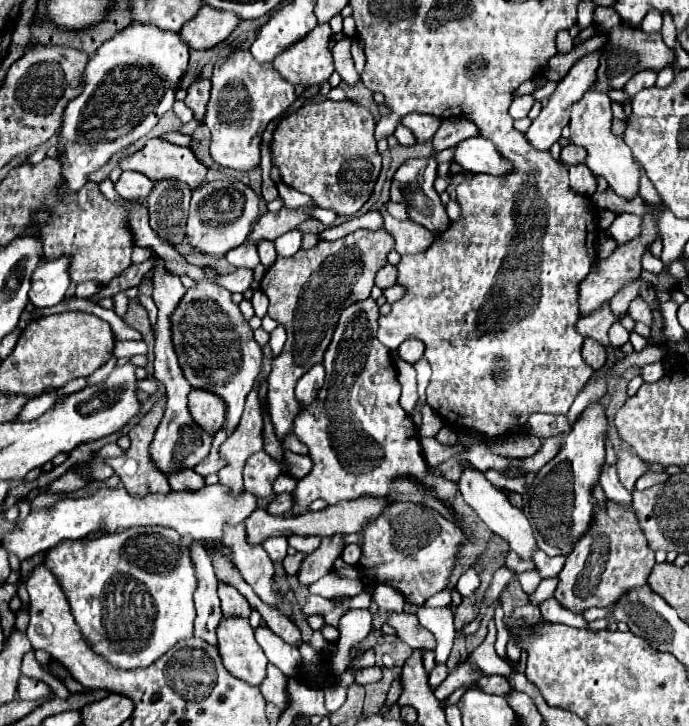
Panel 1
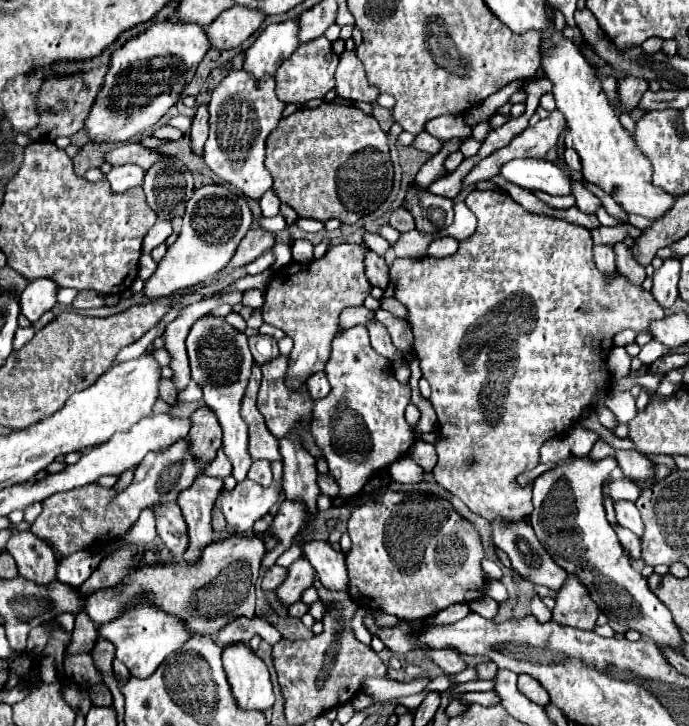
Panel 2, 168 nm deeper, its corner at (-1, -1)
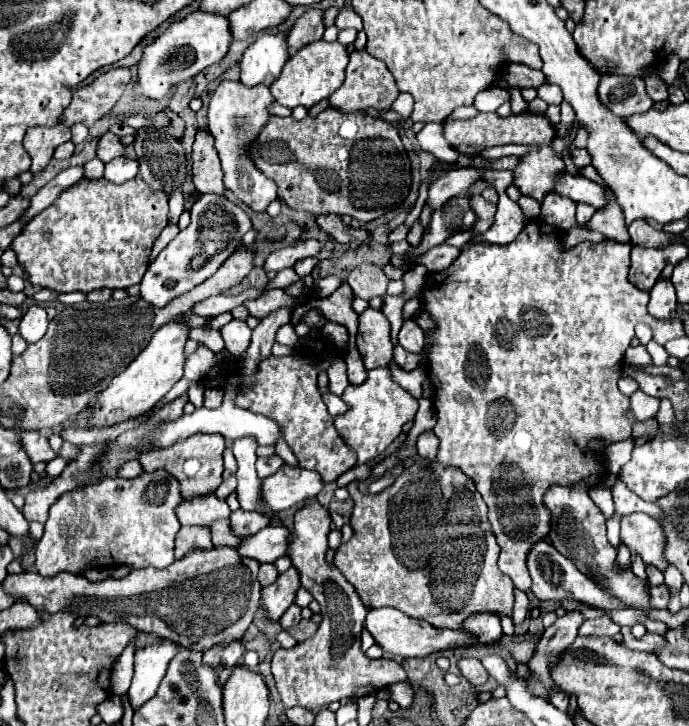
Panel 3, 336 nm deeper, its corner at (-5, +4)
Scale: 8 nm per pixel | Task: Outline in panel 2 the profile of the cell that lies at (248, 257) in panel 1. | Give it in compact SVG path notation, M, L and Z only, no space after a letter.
M264 252L264 256L260 256L260 258L256 258L252 264L248 264L246 270L248 270L248 274L260 274L260 272L268 270L274 262L276 262L274 252Z

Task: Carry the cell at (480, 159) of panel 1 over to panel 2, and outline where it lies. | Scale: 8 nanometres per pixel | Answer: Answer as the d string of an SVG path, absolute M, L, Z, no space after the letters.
M536 158L512 160L500 168L500 176L528 190L542 190L550 196L568 196L572 192L572 178L554 162Z

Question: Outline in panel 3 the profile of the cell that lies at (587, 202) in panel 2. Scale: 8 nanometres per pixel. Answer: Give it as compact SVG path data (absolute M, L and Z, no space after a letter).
M578 203L576 205L576 221L580 223L580 225L584 225L584 223L588 223L590 221L590 217L594 215L594 207L592 205L588 205L588 203Z

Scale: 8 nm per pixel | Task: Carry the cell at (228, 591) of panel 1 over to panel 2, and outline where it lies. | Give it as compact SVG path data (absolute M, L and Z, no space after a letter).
M238 618L238 620L234 620L232 624L228 624L226 628L222 628L222 630L218 632L218 636L214 638L214 642L216 642L220 648L226 648L226 644L238 644L238 642L248 644L254 636L260 636L260 638L262 638L264 642L268 642L270 646L274 646L276 642L282 640L280 632L278 632L274 626L270 626L268 622L264 622L264 620L260 620L260 618L252 618L252 620L248 620L248 618Z

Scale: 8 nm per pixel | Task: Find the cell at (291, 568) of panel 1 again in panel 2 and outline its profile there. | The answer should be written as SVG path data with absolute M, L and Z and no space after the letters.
M272 566L270 570L266 570L266 574L264 574L264 578L262 578L262 590L276 590L282 582L284 582L284 578L286 578L286 568L282 568L282 566Z

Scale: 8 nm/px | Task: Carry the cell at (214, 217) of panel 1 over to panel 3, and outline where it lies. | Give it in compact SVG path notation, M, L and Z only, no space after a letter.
M202 193L190 209L190 217L190 225L180 231L148 265L148 271L140 283L140 297L154 307L164 307L176 295L194 289L214 275L214 271L218 271L218 267L236 251L242 235L252 229L248 213L238 203L218 193Z

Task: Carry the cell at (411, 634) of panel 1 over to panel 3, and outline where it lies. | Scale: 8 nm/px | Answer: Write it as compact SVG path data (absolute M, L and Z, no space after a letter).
M460 659L458 669L472 685L482 685L488 679L488 673L484 671L484 667L478 659Z

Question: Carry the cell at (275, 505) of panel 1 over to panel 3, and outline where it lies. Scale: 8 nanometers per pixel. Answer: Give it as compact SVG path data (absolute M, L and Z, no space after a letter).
M238 509L230 515L230 525L236 535L256 535L260 529L270 525L268 521L270 521L268 515L256 511L244 511L244 509Z

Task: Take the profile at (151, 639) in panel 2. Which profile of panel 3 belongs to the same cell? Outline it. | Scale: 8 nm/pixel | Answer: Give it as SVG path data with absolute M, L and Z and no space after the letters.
M158 639L156 643L150 643L146 647L136 649L134 653L134 679L128 689L132 707L140 707L146 699L150 699L156 693L156 687L160 685L160 679L166 673L166 667L170 659L180 651L182 647L176 641L170 639Z

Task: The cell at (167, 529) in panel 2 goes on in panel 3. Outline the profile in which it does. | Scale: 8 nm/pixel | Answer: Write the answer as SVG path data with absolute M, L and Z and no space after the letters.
M198 525L180 527L180 531L176 535L176 547L174 547L176 559L182 559L186 551L196 549L196 547L200 547L200 549L210 549L212 547L210 529L208 527L198 527Z

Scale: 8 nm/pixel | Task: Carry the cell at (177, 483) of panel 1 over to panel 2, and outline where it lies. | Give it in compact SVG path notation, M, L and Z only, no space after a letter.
M201 473L192 486L178 496L178 504L182 508L184 520L188 522L190 548L184 552L184 560L188 562L194 562L200 556L202 548L214 542L210 514L222 486L224 482L220 478L212 478Z

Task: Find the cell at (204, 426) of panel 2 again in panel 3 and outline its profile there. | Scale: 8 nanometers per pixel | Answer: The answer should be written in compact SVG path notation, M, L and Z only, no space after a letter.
M198 433L188 437L186 441L174 443L172 447L164 451L148 451L146 455L140 455L140 465L144 471L156 471L156 469L166 469L170 475L176 475L182 487L184 499L196 497L196 495L206 495L214 493L218 485L222 483L222 451L224 451L224 437L222 435L208 435L208 433Z

